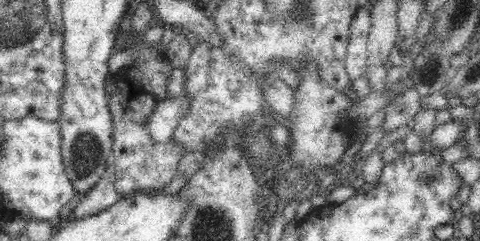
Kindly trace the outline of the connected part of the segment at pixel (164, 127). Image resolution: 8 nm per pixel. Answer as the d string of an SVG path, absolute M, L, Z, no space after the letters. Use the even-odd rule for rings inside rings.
M184 92L173 98L158 102L151 116L146 120L146 129L153 142L167 142L179 120L189 110L190 96Z

